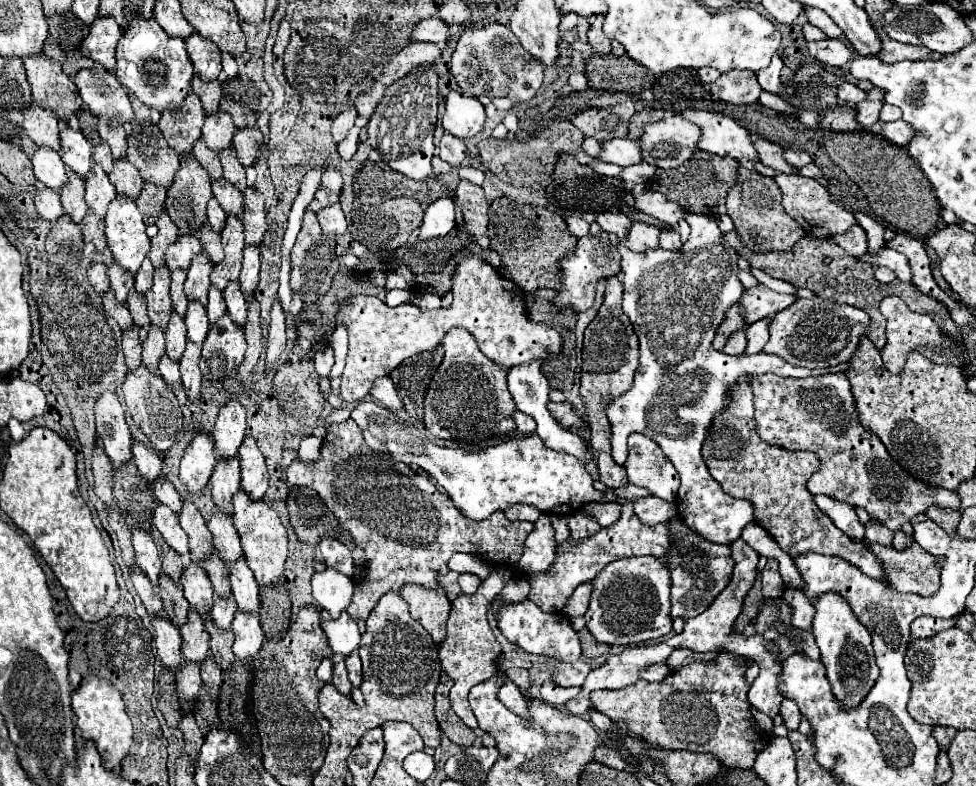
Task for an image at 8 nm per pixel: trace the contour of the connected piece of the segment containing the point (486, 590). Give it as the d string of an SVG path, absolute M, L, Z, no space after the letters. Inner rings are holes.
M496 569L490 573L490 577L486 577L482 581L482 585L478 587L478 591L474 595L458 595L452 601L450 617L446 623L446 637L440 641L440 647L438 647L440 665L442 665L444 673L450 679L454 679L454 687L450 689L450 695L448 695L452 709L462 719L462 723L470 729L476 729L476 717L474 717L470 703L468 703L470 689L482 681L488 681L488 679L500 675L498 667L496 667L496 659L502 653L502 647L498 645L498 641L490 629L488 605L494 601L494 597L506 585L504 579L512 579L512 577L514 575L510 569Z

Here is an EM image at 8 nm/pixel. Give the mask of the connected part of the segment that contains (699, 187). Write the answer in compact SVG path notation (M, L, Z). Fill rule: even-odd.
M696 151L688 161L676 169L656 169L652 181L658 193L666 195L670 201L676 201L688 213L704 213L710 217L726 213L726 193L736 181L738 161L726 157L714 157L702 151Z

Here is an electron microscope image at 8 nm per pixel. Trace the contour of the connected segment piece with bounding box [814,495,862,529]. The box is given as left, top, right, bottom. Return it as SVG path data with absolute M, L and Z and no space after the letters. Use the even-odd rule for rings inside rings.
M816 495L814 501L816 501L818 509L824 511L830 519L850 519L850 521L854 521L854 529L862 529L862 525L860 525L860 521L858 521L852 505L840 503L840 501L830 499L830 497L826 497L826 495Z

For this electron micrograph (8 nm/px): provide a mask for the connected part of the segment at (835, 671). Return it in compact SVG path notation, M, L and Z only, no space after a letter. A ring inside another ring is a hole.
M838 593L820 597L814 607L816 607L816 615L812 623L812 633L816 637L816 645L820 649L820 661L826 667L826 677L832 685L832 693L842 705L842 709L846 711L856 709L864 701L864 697L870 693L870 689L874 687L880 675L874 663L870 633L850 613L850 605L846 605L846 601L838 597Z

